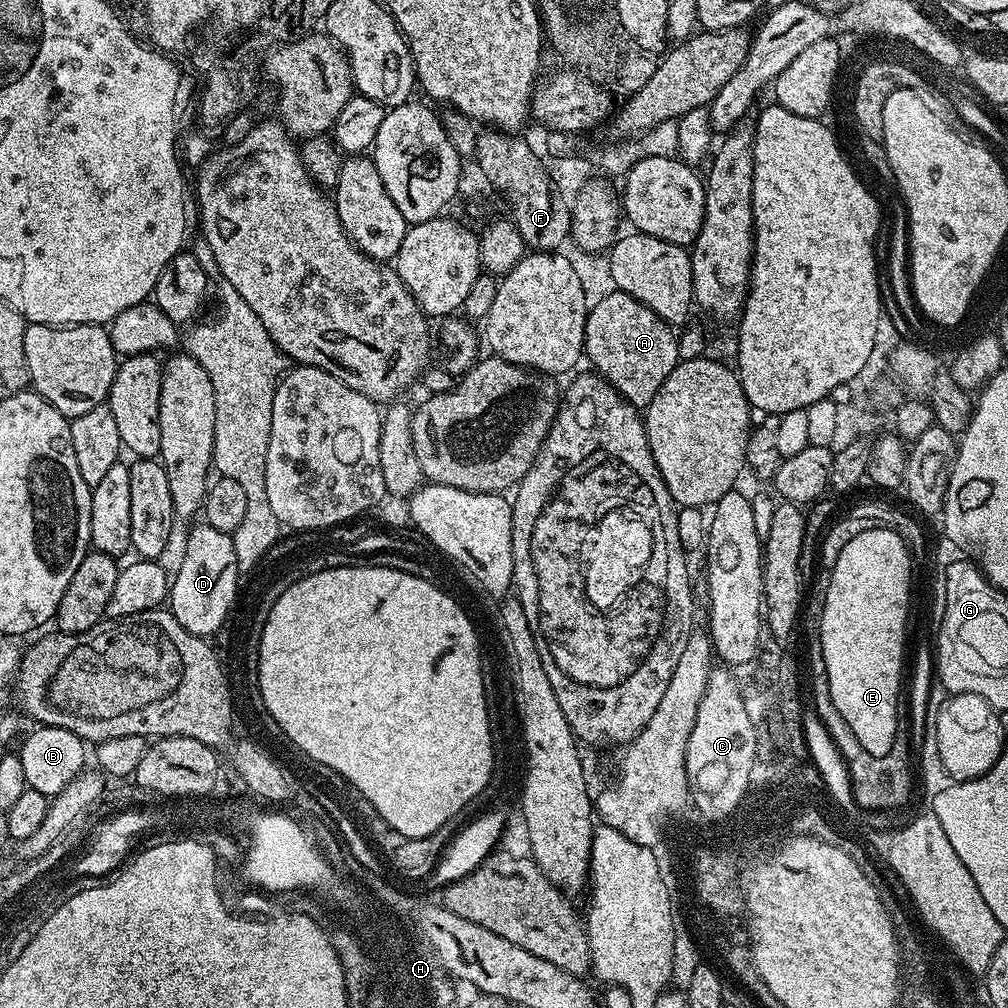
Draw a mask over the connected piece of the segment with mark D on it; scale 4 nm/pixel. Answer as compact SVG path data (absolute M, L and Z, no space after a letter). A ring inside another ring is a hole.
M207 526L199 527L189 534L180 569L171 577L170 611L190 634L212 638L225 627L224 619L236 600L236 583L242 580L242 574L234 558L231 535Z

